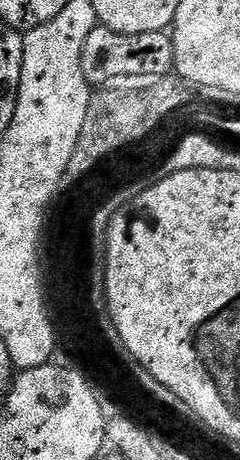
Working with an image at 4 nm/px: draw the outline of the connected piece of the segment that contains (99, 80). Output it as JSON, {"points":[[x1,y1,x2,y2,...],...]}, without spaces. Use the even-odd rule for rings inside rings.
{"points":[[98,24,83,40,81,67,85,82,90,87,102,86,107,80,115,80,115,76,167,76,176,71,175,44,172,33,135,32,124,34]]}

